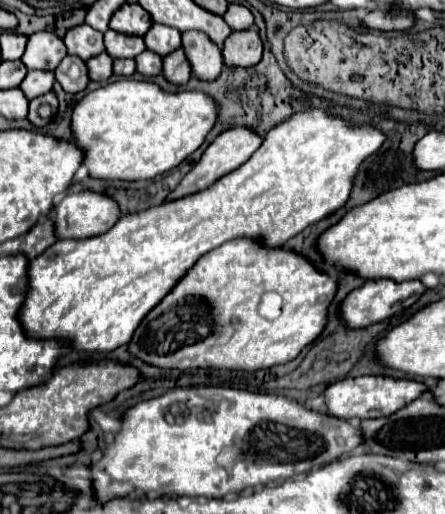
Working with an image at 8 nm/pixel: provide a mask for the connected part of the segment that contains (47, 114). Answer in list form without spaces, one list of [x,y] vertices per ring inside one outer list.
[[[46,93],[42,97],[36,97],[30,101],[30,113],[28,119],[36,125],[36,127],[44,127],[52,121],[52,117],[58,111],[58,97],[56,93]]]

